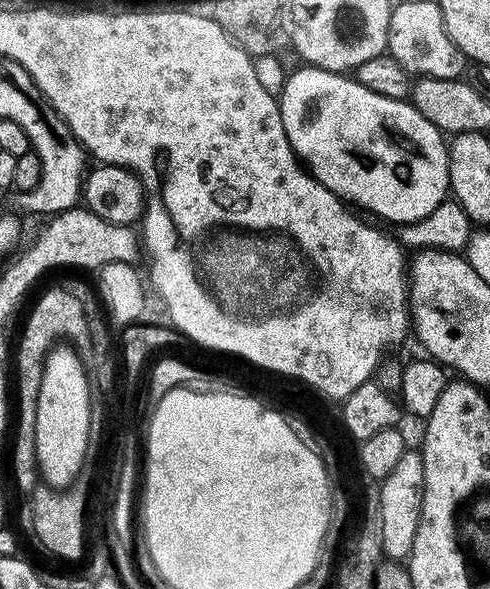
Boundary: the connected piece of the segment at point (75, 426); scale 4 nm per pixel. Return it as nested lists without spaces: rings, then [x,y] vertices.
[[[56,346],[43,364],[41,390],[35,407],[35,459],[42,483],[53,488],[67,488],[87,460],[90,442],[91,400],[86,371],[78,353],[71,346]]]

